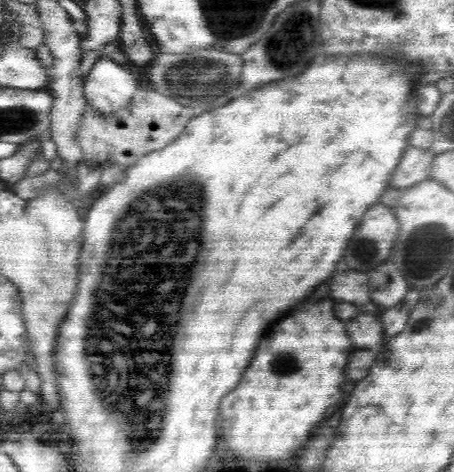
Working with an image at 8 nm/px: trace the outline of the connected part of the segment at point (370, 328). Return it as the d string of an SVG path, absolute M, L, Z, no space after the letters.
M362 312L344 323L346 333L350 334L348 337L352 339L352 344L356 348L368 348L384 338L384 325L382 325L379 313L370 315Z

